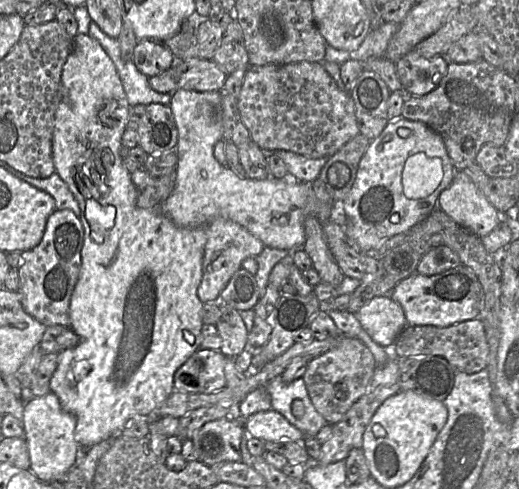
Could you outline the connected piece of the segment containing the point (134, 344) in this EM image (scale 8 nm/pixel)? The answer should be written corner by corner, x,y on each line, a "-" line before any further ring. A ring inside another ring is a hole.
78,33
73,38
73,49
63,66
61,83
58,92
58,103
55,111
52,138
52,153
55,171
68,185
76,198
80,214
79,219
84,228
84,242
81,250
81,266
78,281
73,290
70,306
70,329
77,335
78,343
69,349
57,353
57,368
50,379
50,392
54,393
62,408
76,419
75,440
80,448
89,448
108,438
119,434
124,426
133,418
150,418
153,412
174,391
174,374
201,345
201,328
203,303
197,295
202,280
203,255
207,240
206,226
186,228
174,224
157,208
142,208
138,205
139,192
131,181
131,173
123,163
122,135
127,128
131,106
117,69
100,42
90,34

